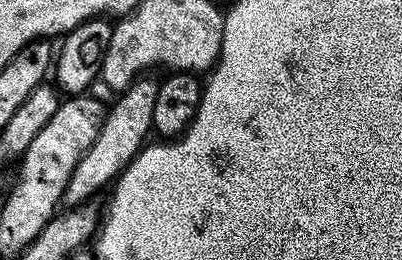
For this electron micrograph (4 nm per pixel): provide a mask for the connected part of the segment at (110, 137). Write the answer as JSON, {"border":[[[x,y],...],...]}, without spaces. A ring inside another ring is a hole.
{"border":[[[144,75],[134,80],[107,108],[96,141],[77,163],[72,177],[69,178],[69,183],[63,195],[63,204],[67,208],[85,204],[88,200],[91,200],[88,198],[98,192],[105,184],[107,186],[110,182],[113,182],[147,142],[146,137],[153,130],[152,112],[155,109],[159,84],[157,78],[152,78],[154,77]]]}

